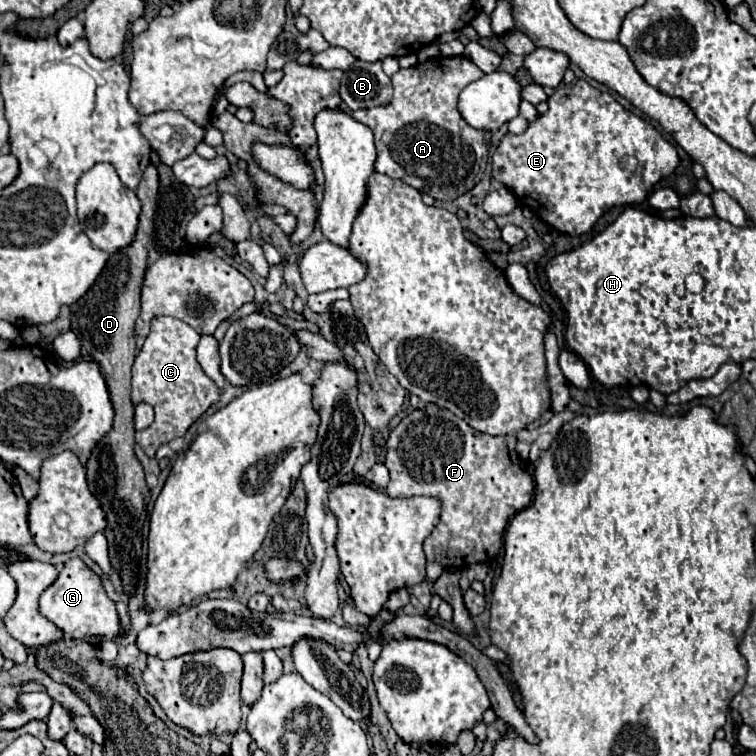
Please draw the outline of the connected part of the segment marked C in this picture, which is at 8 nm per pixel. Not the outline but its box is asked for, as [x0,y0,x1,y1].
[132,317,220,457]

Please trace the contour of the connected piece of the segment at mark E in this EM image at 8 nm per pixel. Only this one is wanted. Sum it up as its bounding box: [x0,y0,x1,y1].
[492,79,680,235]

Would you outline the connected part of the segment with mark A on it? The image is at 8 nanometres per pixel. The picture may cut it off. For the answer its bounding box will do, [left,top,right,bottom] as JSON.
[348,55,490,201]

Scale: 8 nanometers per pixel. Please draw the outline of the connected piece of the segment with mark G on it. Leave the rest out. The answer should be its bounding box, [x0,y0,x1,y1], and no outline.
[40,559,120,647]

